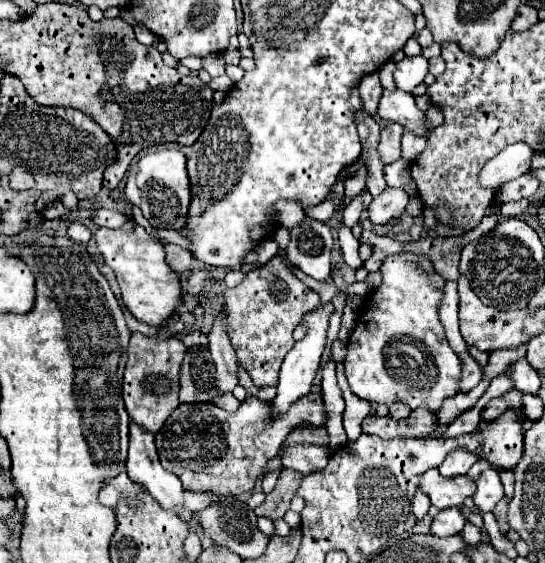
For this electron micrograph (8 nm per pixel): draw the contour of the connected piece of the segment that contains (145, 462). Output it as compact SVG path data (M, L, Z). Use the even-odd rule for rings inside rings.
M130 421L130 449L128 449L128 461L126 461L126 473L130 475L132 481L136 483L142 483L146 487L146 491L162 505L162 509L168 509L168 511L176 511L184 521L190 521L190 513L182 513L180 511L180 501L182 501L182 493L184 493L184 487L180 483L180 479L164 469L158 461L158 453L156 453L156 445L154 445L154 435L144 429L142 425Z

